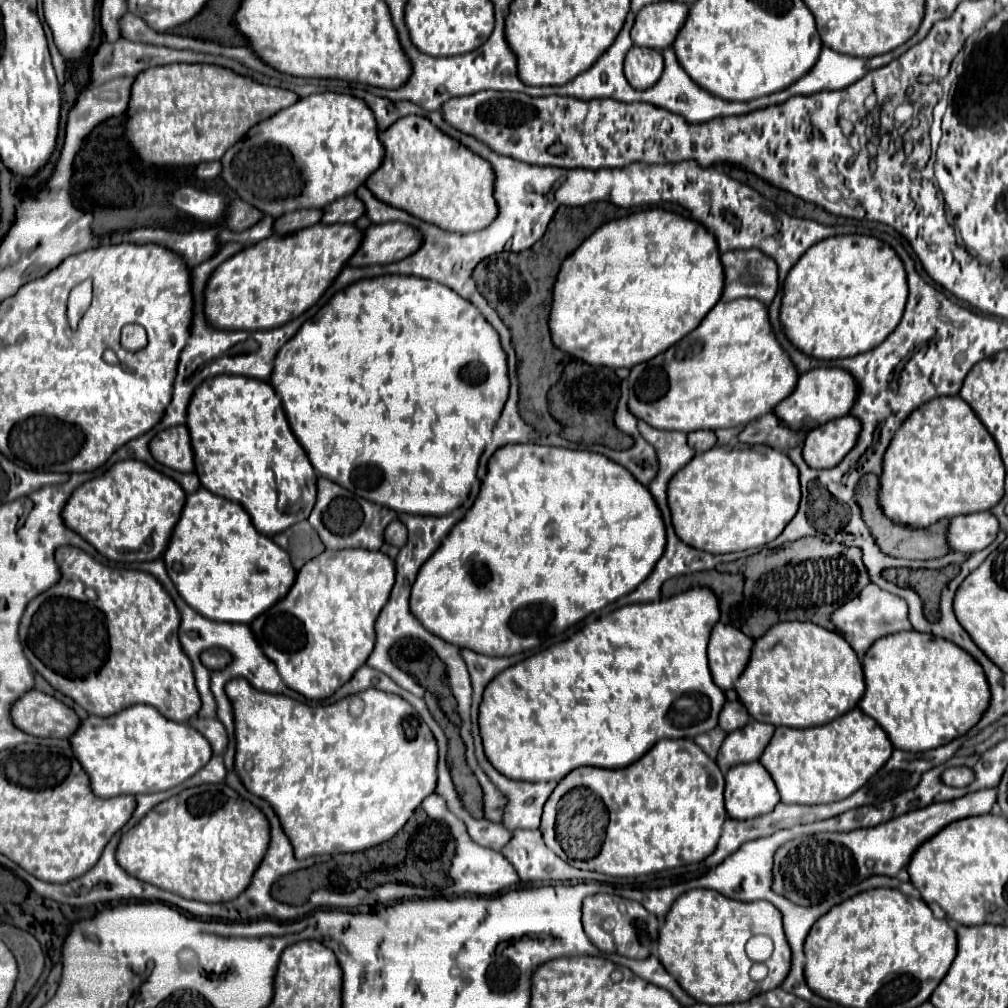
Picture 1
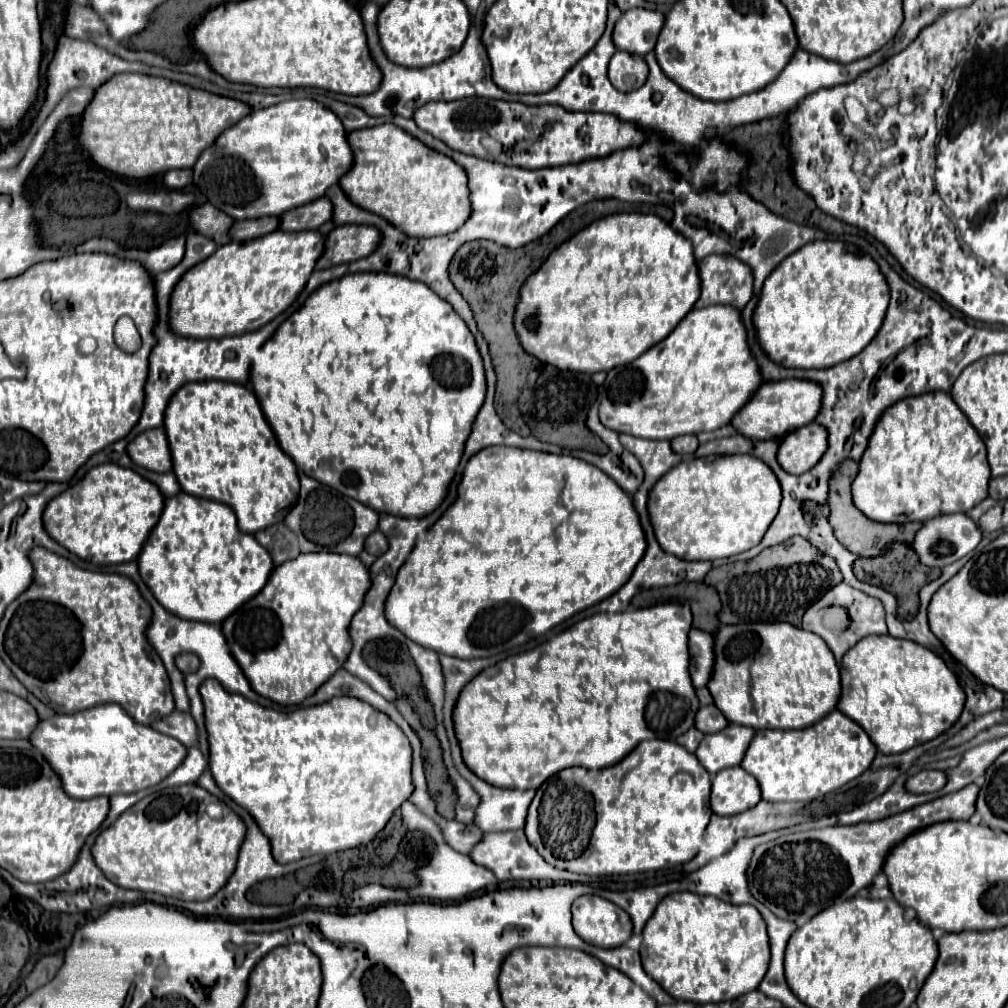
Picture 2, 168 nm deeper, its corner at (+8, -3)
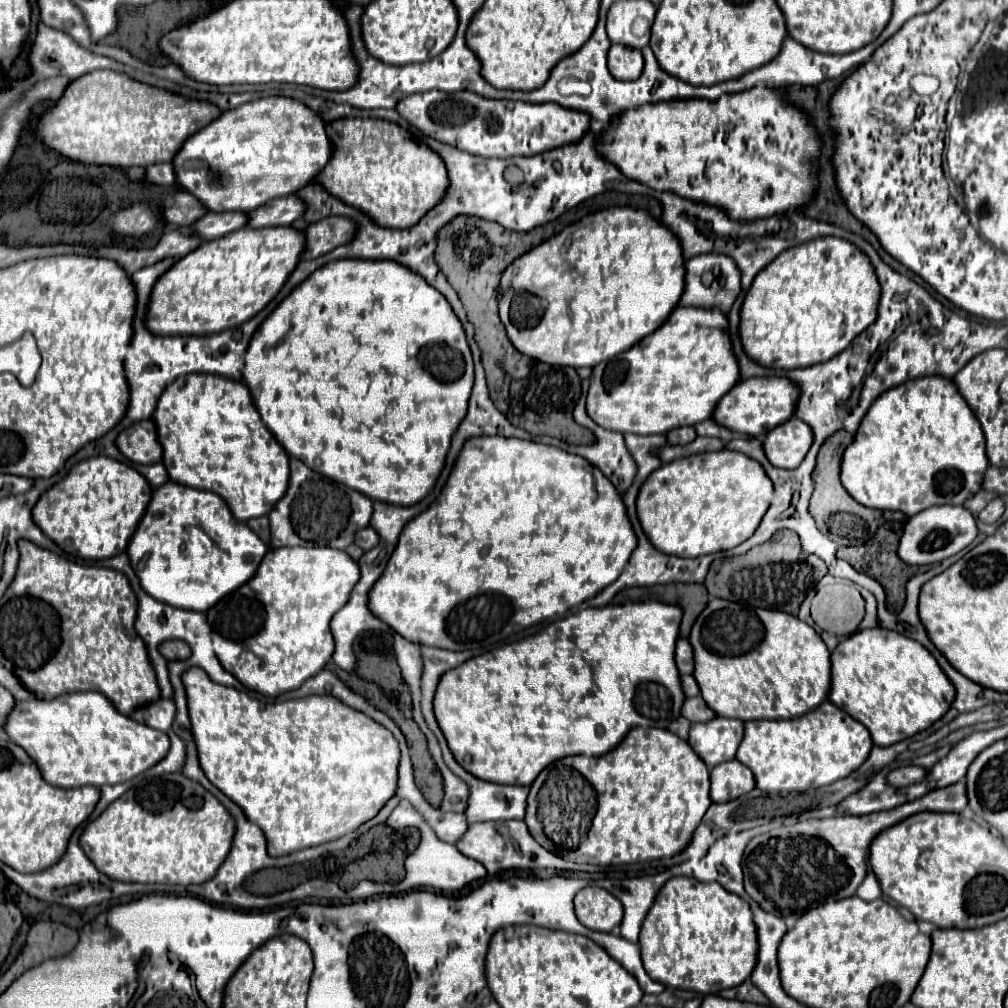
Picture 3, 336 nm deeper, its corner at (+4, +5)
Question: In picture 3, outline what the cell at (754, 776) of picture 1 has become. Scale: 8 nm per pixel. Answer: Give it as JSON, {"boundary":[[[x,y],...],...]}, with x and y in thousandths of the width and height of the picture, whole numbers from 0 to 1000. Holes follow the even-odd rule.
{"boundary":[[[722,754],[704,766],[704,792],[706,796],[722,796],[750,780],[746,766],[732,754]]]}

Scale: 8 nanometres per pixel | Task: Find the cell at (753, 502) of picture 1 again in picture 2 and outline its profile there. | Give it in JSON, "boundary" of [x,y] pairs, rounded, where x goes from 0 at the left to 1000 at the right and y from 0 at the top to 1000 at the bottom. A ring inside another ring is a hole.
{"boundary":[[[746,450],[728,452],[700,452],[685,458],[675,458],[663,470],[659,470],[643,492],[643,508],[649,522],[649,530],[659,548],[677,556],[710,556],[740,548],[758,534],[762,522],[774,504],[774,478],[760,458]]]}

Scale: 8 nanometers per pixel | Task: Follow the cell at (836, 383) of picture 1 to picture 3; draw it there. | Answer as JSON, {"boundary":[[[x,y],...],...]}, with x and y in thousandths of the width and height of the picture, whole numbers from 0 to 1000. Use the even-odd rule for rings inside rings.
{"boundary":[[[764,373],[764,375],[734,377],[722,391],[718,391],[718,395],[714,395],[712,403],[706,409],[706,417],[714,423],[720,423],[722,427],[736,429],[748,435],[758,435],[762,427],[788,413],[790,395],[792,395],[792,385],[780,375]]]}

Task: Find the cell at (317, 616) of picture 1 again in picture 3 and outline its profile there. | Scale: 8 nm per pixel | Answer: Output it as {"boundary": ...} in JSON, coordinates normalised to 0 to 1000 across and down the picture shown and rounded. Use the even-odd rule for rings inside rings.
{"boundary":[[[298,542],[268,545],[260,554],[252,573],[248,573],[230,589],[222,591],[214,601],[210,601],[210,605],[204,607],[214,653],[236,677],[260,690],[274,692],[282,687],[298,683],[300,677],[317,667],[323,655],[327,655],[331,647],[327,613],[345,597],[355,573],[355,560],[339,546]]]}

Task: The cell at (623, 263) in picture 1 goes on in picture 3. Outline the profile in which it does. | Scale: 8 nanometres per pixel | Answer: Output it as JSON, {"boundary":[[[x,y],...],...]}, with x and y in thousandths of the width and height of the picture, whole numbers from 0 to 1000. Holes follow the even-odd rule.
{"boundary":[[[615,204],[603,206],[603,208],[595,208],[595,210],[589,210],[589,212],[575,216],[573,220],[562,224],[550,236],[530,244],[526,250],[520,250],[518,256],[512,256],[510,264],[512,264],[512,270],[510,270],[504,286],[494,292],[496,317],[498,317],[498,321],[502,321],[502,331],[504,331],[506,339],[510,341],[510,345],[514,349],[518,349],[518,351],[522,351],[530,357],[536,357],[536,359],[542,359],[542,361],[552,361],[552,363],[567,363],[567,365],[585,363],[587,365],[587,363],[595,361],[597,357],[609,355],[611,351],[627,345],[631,339],[635,339],[635,335],[639,335],[641,331],[647,331],[651,325],[655,325],[661,319],[665,308],[673,302],[673,298],[679,290],[679,256],[677,256],[675,240],[671,238],[671,234],[659,222],[649,218],[643,210],[629,208],[629,206],[623,206],[623,204],[621,206],[615,206]],[[510,296],[516,302],[514,312],[506,312],[506,304],[508,304]]]}

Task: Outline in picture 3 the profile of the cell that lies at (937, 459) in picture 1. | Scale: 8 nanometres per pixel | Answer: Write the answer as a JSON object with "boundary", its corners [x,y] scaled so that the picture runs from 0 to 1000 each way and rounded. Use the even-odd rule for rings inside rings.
{"boundary":[[[915,373],[879,387],[869,399],[865,399],[845,440],[835,450],[833,478],[855,502],[893,506],[899,512],[907,512],[929,500],[956,500],[972,486],[978,464],[980,454],[972,419],[952,393],[946,377],[938,377],[935,373]]]}

